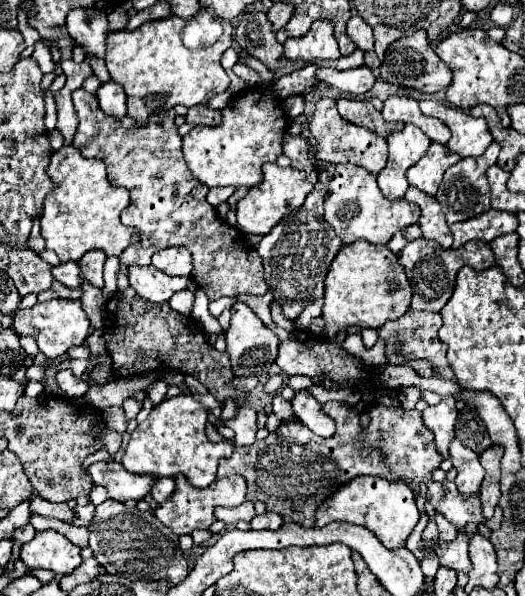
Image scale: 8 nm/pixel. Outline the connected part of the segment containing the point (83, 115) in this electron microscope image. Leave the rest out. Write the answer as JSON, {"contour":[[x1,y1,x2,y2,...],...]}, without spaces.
{"contour":[[78,88,72,94,76,114,80,118,74,146,84,154,92,158,102,158,108,170,108,180,112,186,122,186,130,192,130,206,122,212,122,222,126,226,134,226,140,230,142,238,140,242,128,246,120,254,120,262,126,266,150,266,150,258,154,252,166,248,166,246,186,246,194,256,194,270,192,280,206,290,210,300,222,298,222,296,238,296,238,294,264,294,268,290,264,280,264,268,260,254,256,248,246,248,244,236,232,228,226,220,222,220,214,206,206,202,208,188,200,184,192,172,188,170,184,156,182,156,182,138,178,134,178,128,174,124,174,110,154,114,150,122,136,124,130,116,124,116,122,120,116,120,100,110,100,104,96,100,96,94,88,94,84,88]]}

